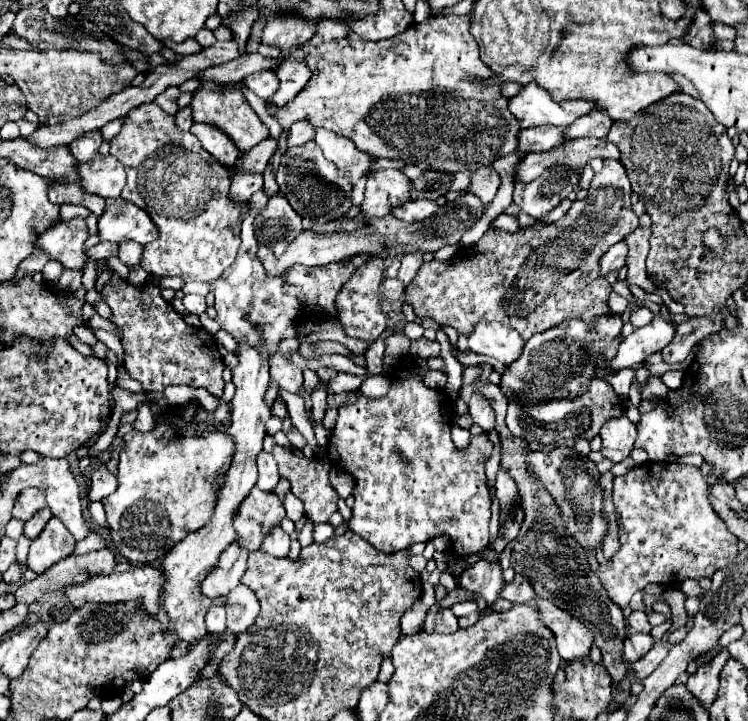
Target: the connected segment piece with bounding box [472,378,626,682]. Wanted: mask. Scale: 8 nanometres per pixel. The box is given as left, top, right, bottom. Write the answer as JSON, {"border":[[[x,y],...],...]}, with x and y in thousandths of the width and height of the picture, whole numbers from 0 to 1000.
{"border":[[[636,524],[631,535],[636,544],[647,546],[655,555],[655,560],[663,571],[663,594],[660,596],[666,599],[668,613],[671,613],[668,649],[676,652],[690,666],[695,699],[701,707],[701,724],[695,730],[695,741],[684,752],[679,752],[679,757],[668,768],[668,782],[671,782],[671,788],[684,788],[687,793],[698,796],[709,807],[709,813],[714,816],[719,829],[738,829],[746,843],[751,843],[754,849],[765,852],[778,865],[783,865],[789,871],[789,877],[794,879],[797,896],[805,902],[807,924],[813,926],[818,943],[826,946],[837,935],[837,924],[832,918],[832,890],[837,885],[832,846],[824,843],[824,838],[818,838],[818,832],[813,832],[807,813],[802,810],[799,799],[789,791],[781,760],[775,757],[775,752],[767,743],[759,741],[741,691],[733,685],[730,677],[722,674],[717,660],[711,660],[706,655],[709,621],[701,607],[684,605],[682,596],[676,594],[674,577],[676,577],[679,558],[676,558],[674,546],[668,544],[668,538],[663,533],[644,533],[642,524]]]}

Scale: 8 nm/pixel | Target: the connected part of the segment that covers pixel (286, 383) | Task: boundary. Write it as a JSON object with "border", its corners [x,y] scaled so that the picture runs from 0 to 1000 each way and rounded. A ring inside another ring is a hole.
{"border":[[[366,488],[361,494],[366,502],[361,505],[361,521],[366,530],[372,530],[372,535],[382,544],[398,544],[404,535],[404,513],[396,510],[393,505],[382,502],[382,497],[377,494],[377,488]]]}

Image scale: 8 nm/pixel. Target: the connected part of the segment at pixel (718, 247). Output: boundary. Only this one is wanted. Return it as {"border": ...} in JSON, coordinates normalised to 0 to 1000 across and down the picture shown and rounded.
{"border":[[[952,319],[952,322],[944,322],[941,325],[941,336],[952,344],[952,350],[965,350],[968,347],[968,333],[965,333],[965,327],[963,327],[963,322],[957,322],[957,319]]]}

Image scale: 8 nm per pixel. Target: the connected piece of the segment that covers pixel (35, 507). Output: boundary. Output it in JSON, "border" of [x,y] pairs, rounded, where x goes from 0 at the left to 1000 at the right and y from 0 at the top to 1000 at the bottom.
{"border":[[[35,677],[32,682],[27,682],[27,688],[21,691],[19,696],[19,705],[16,705],[16,718],[24,718],[24,721],[37,721],[43,718],[53,705],[61,702],[61,693],[59,693],[59,685],[51,680],[51,677]]]}

